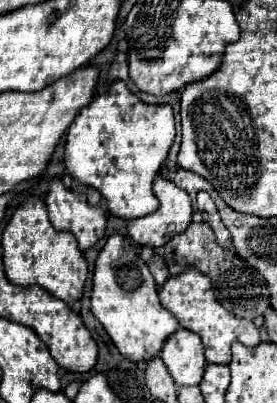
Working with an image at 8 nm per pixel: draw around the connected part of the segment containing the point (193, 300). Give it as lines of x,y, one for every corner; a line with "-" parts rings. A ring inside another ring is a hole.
187,269
185,273
179,273
177,277
169,277
165,285
159,289
159,299
165,309
169,309
181,327
197,333
203,339
205,345
205,357
207,363
229,363
231,361
231,343
241,341
247,347
255,347
261,343
259,329
249,319
239,319
233,313
229,313
213,295
213,287
209,283
209,277
199,273
199,269

